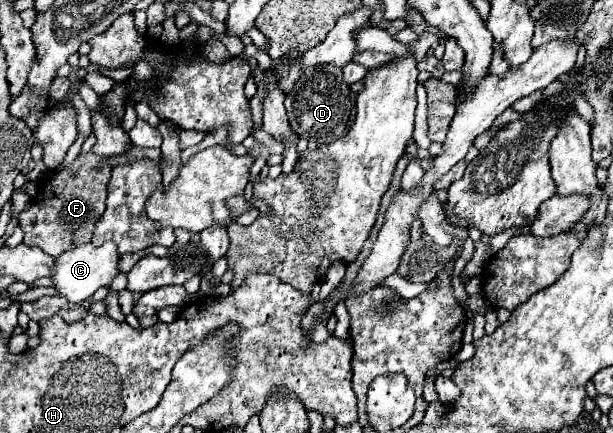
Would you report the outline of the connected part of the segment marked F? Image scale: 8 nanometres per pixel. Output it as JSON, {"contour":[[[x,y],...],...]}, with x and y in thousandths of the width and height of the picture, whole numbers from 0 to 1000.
{"contour":[[[152,351],[129,356],[122,374],[103,393],[77,393],[77,416],[70,411],[60,420],[60,453],[31,494],[31,522],[41,536],[38,564],[60,568],[93,596],[116,573],[148,559],[152,531],[171,490],[178,411],[181,383],[175,379],[175,360],[158,360]]]}

